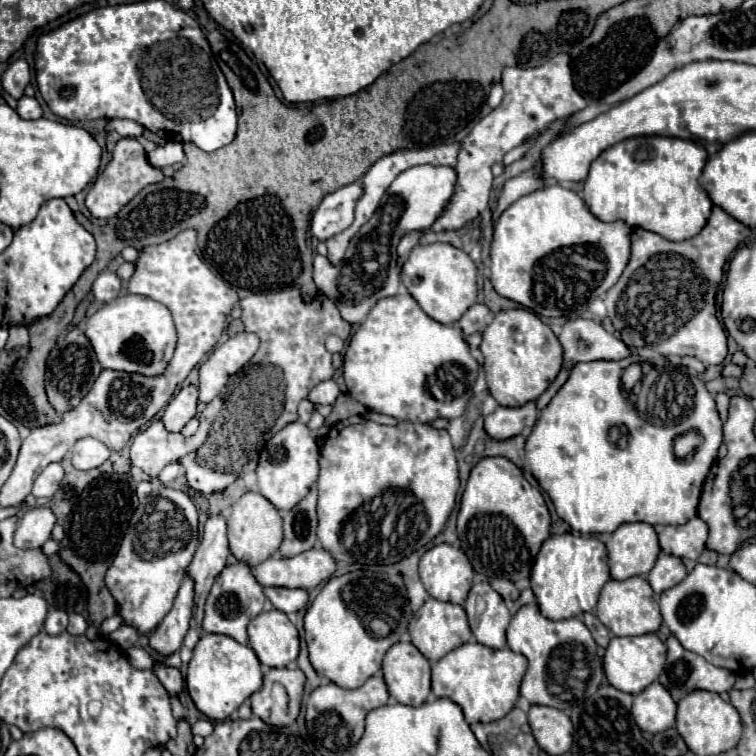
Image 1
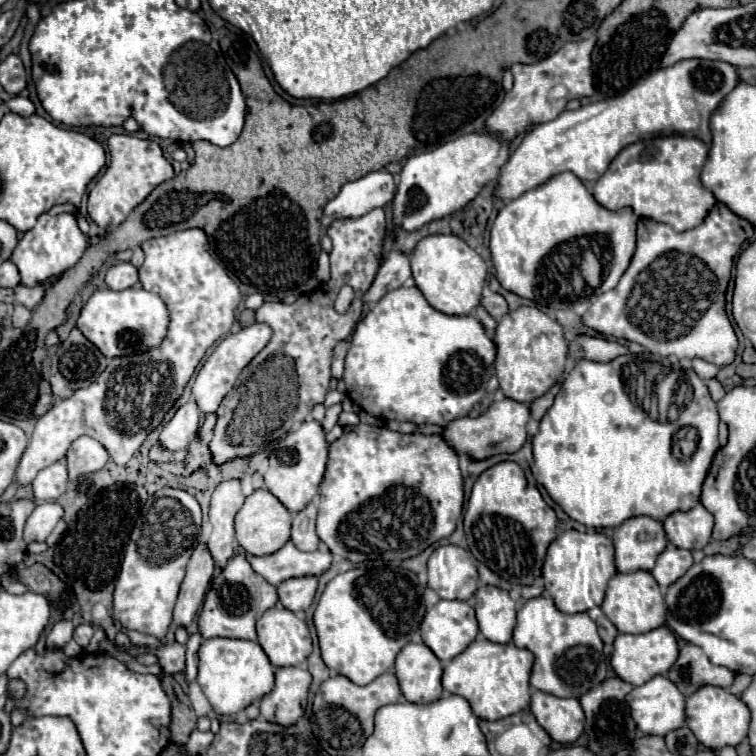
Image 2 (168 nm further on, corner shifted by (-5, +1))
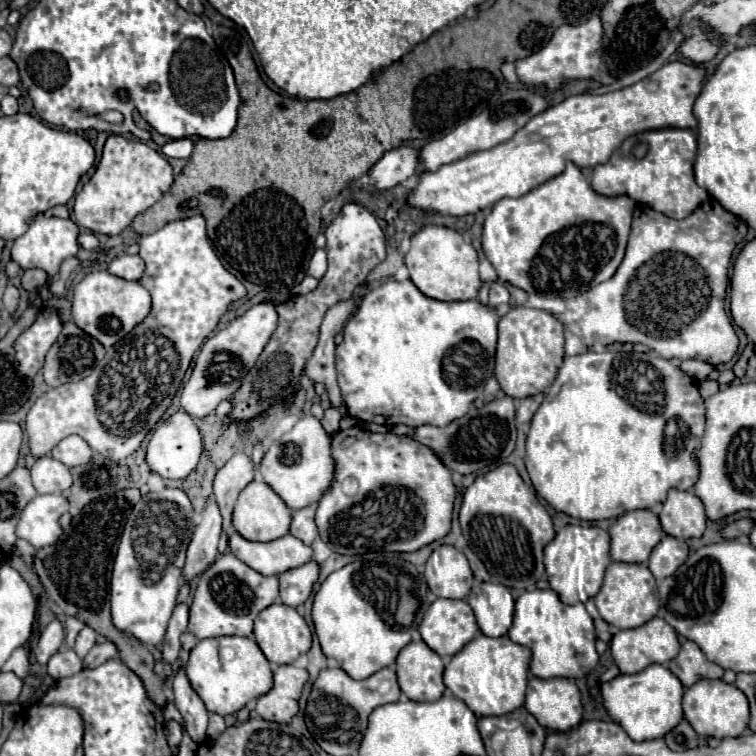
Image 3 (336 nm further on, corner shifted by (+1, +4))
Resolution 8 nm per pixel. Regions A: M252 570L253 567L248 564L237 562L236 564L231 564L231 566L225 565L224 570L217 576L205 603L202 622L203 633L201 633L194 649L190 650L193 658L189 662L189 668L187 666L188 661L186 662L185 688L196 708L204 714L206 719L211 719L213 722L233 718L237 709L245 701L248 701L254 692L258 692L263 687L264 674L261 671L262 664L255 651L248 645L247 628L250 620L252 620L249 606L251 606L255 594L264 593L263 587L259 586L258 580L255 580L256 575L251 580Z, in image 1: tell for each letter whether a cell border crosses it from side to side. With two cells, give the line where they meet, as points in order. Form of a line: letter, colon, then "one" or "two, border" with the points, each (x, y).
A: two, border (203, 632), (222, 633), (247, 645)

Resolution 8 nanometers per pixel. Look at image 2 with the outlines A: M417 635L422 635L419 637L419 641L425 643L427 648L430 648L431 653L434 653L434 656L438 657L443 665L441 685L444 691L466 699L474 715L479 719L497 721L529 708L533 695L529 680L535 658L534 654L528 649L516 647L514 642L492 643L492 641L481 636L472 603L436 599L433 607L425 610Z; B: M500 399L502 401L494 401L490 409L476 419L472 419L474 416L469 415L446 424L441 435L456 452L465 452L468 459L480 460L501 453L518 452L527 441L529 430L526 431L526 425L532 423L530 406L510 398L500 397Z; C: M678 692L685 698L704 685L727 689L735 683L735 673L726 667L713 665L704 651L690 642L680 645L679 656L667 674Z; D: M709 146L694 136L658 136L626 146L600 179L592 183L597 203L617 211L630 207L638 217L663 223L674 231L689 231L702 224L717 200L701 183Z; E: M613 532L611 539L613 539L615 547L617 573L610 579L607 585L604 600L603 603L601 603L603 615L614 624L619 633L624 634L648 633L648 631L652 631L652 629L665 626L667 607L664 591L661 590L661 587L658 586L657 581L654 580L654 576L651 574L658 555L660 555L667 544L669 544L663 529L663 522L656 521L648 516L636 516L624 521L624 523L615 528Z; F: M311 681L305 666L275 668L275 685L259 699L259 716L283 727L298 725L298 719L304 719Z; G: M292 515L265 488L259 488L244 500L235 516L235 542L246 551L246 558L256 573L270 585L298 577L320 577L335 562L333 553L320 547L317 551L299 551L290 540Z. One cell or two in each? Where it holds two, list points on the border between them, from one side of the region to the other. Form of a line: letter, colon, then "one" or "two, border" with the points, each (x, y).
A: two, border (479, 634), (461, 651), (443, 665)
B: one
C: one
D: one
E: two, border (617, 572), (627, 573), (638, 570), (650, 572)
F: one
G: two, border (288, 539), (280, 548), (270, 554), (263, 556), (247, 554)

